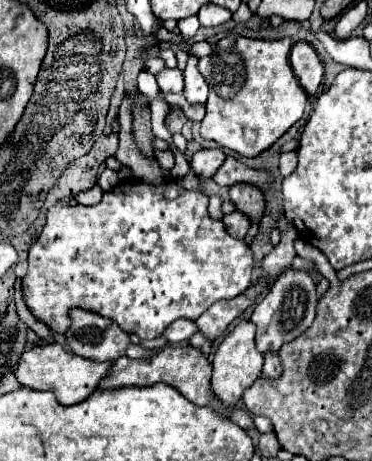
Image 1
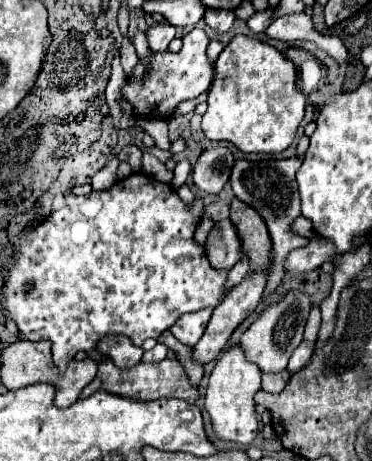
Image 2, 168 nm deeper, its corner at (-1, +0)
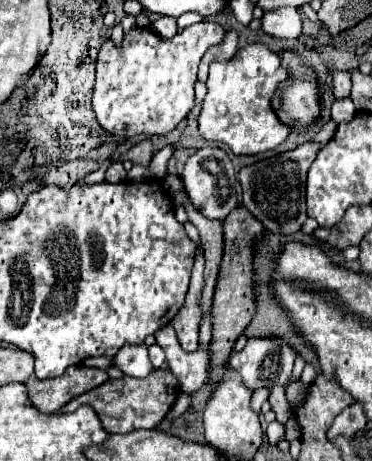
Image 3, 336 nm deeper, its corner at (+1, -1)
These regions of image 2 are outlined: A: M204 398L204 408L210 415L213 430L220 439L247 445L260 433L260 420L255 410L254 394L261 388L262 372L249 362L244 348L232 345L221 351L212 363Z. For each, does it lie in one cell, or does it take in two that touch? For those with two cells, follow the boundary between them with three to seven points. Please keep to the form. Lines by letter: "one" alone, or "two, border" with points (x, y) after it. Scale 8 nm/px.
A: one

